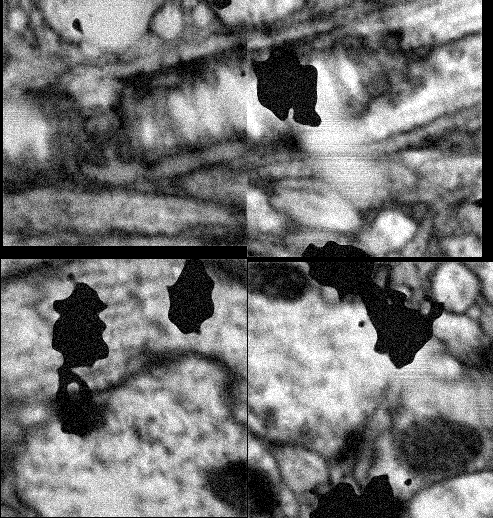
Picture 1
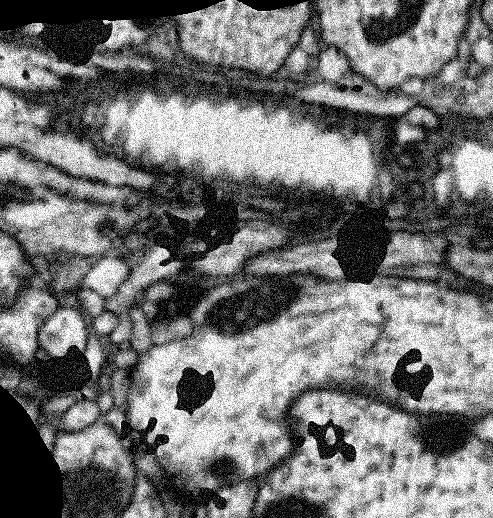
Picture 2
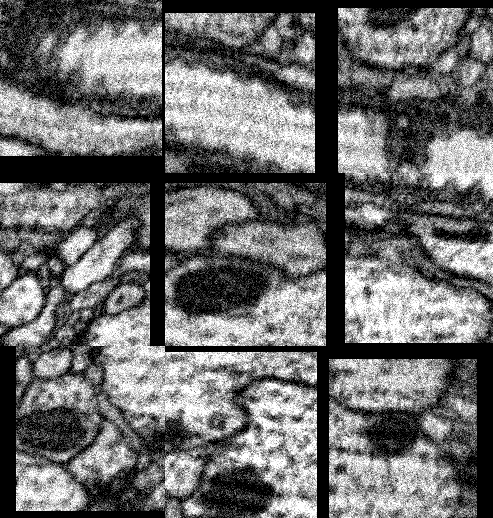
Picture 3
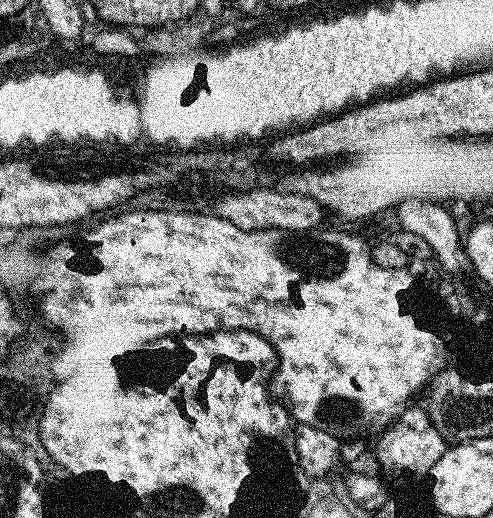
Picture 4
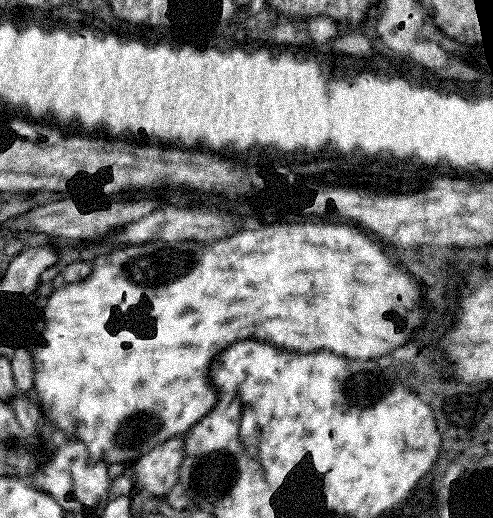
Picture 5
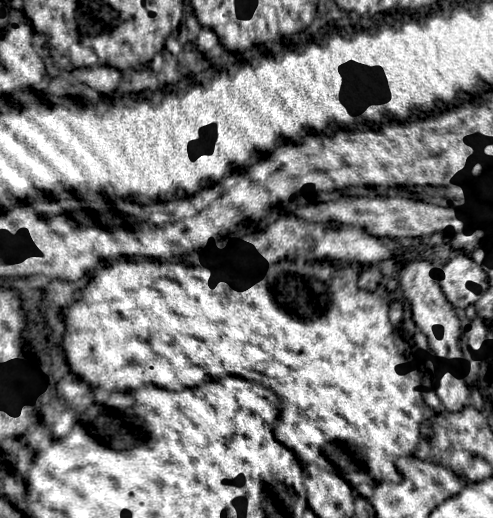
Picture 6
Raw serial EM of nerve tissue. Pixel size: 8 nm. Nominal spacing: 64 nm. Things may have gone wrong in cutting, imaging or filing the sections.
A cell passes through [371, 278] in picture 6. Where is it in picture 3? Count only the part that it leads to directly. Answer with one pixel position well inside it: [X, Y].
[122, 298]

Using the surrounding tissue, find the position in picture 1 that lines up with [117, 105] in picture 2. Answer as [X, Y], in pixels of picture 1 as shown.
[372, 57]

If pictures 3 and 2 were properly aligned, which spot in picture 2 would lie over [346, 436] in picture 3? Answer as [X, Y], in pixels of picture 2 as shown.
[390, 440]

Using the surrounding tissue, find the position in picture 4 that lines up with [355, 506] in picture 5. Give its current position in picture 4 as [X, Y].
[149, 485]

